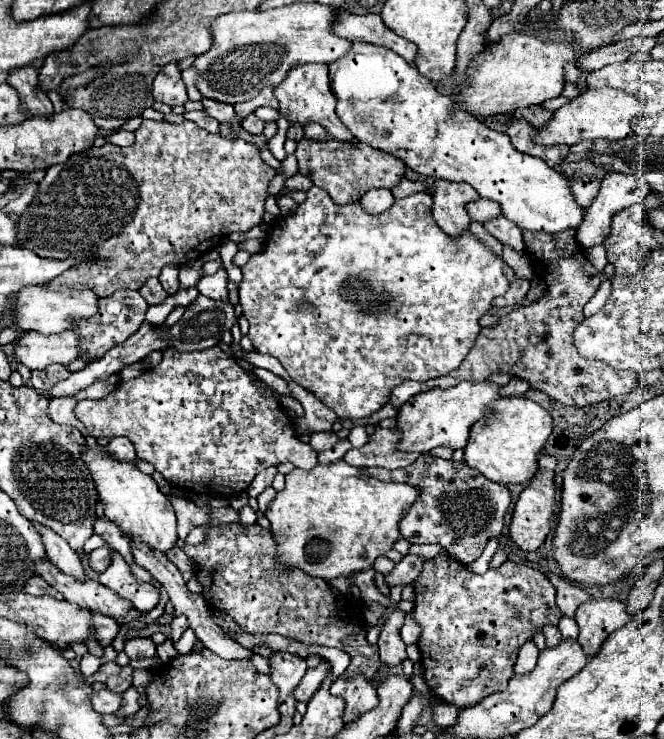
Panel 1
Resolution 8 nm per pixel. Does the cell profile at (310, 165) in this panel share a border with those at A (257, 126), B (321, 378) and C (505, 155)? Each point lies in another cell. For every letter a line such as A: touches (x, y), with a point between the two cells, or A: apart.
A: apart
B: touches (331, 198)
C: touches (383, 151)

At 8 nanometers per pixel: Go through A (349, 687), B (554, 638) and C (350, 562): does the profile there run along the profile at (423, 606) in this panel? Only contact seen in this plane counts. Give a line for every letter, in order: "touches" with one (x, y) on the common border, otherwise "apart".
A: apart
B: touches (550, 624)
C: apart

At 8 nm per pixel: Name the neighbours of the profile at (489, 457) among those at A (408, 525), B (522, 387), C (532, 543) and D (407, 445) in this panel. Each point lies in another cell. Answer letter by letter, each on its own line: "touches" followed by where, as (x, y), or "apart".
A: touches (481, 474)
B: touches (512, 395)
C: touches (536, 471)
D: touches (479, 419)

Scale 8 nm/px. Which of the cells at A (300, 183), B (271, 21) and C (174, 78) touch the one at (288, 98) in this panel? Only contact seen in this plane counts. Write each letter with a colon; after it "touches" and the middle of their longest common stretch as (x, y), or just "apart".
A: apart
B: touches (300, 65)
C: apart

